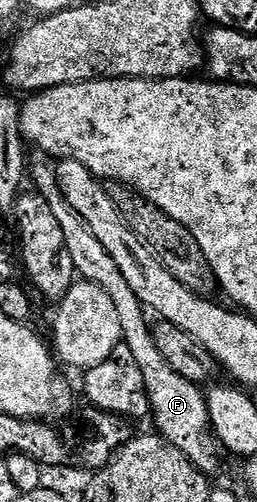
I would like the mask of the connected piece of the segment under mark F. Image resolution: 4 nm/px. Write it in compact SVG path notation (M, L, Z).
M34 150L28 156L27 171L31 176L31 183L33 179L32 186L44 197L47 205L51 205L51 213L55 213L55 218L59 220L59 226L63 229L63 241L67 241L67 253L71 253L71 261L75 265L77 275L82 280L99 285L107 293L107 297L111 297L111 302L119 313L121 338L124 346L129 347L131 353L135 353L135 362L143 372L143 385L147 389L152 422L157 422L156 430L162 439L180 449L199 470L205 472L206 476L213 477L217 471L219 447L209 426L209 410L205 404L206 392L198 384L179 377L179 373L175 373L175 369L167 365L163 353L159 353L159 348L153 340L150 320L145 320L146 308L141 306L139 297L135 297L131 285L127 285L127 277L119 273L115 257L111 257L111 253L103 249L99 237L91 233L89 223L83 221L83 217L79 217L79 213L71 209L67 197L63 197L59 189L57 163L53 156Z

